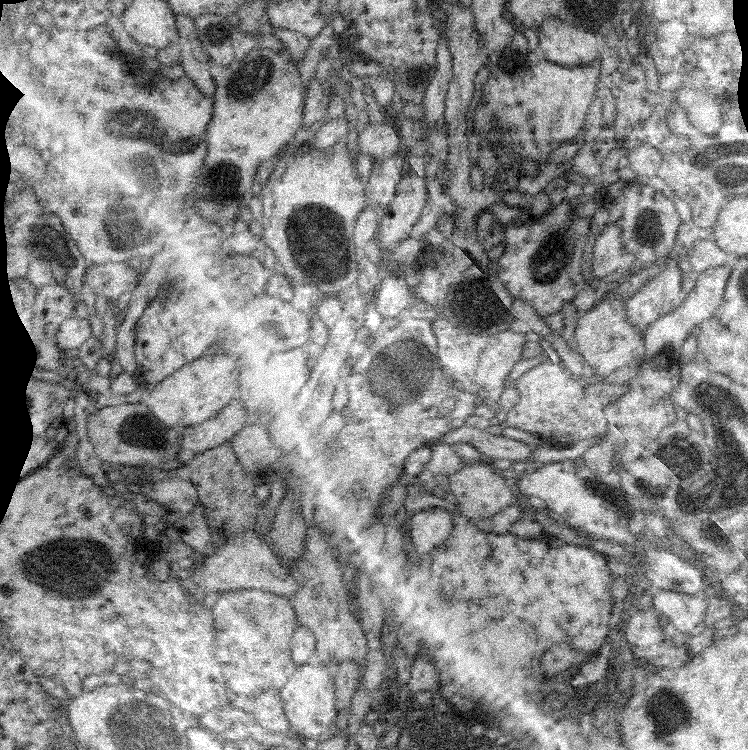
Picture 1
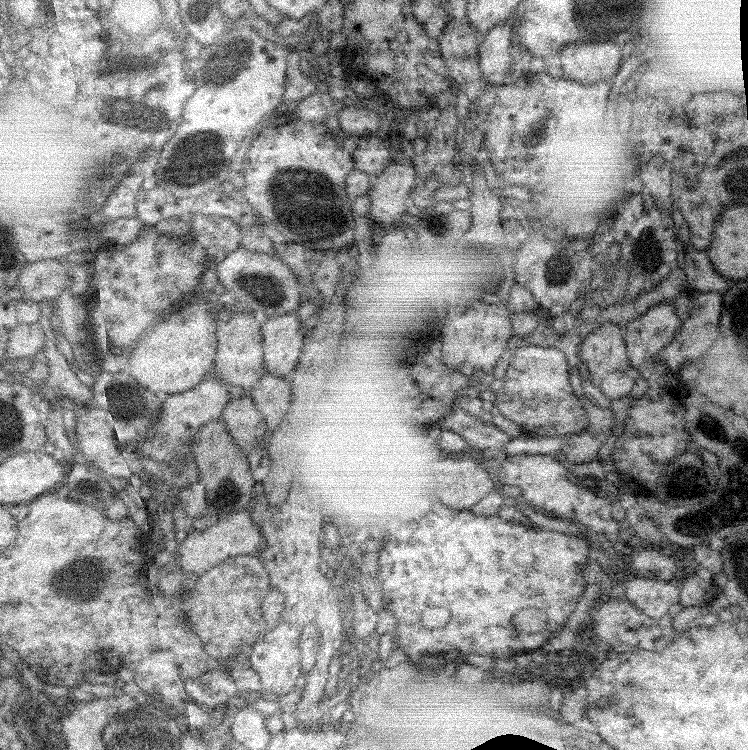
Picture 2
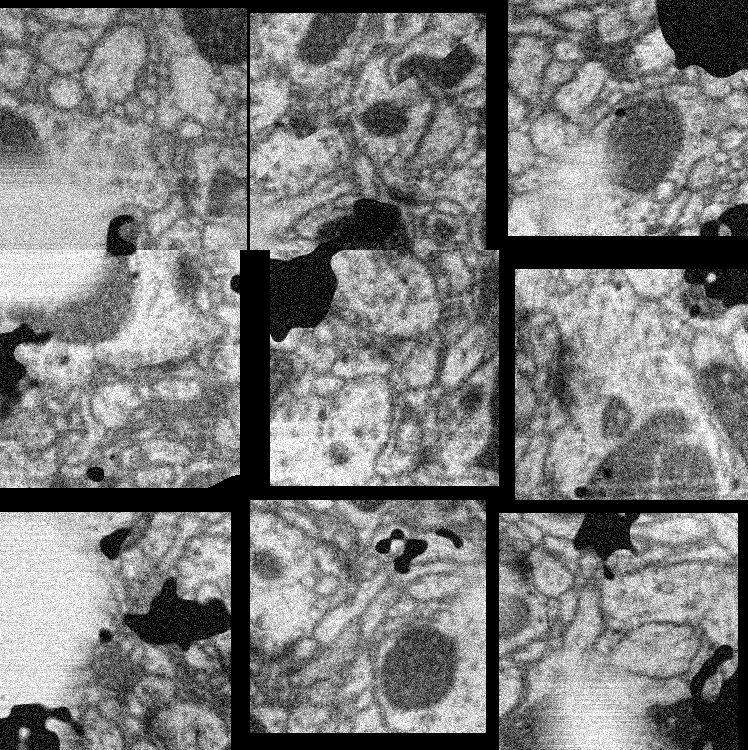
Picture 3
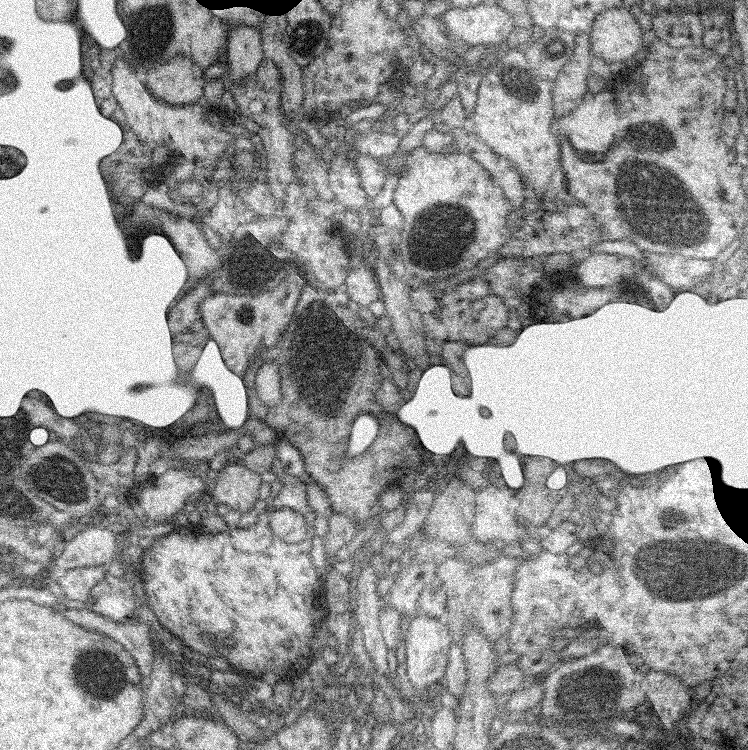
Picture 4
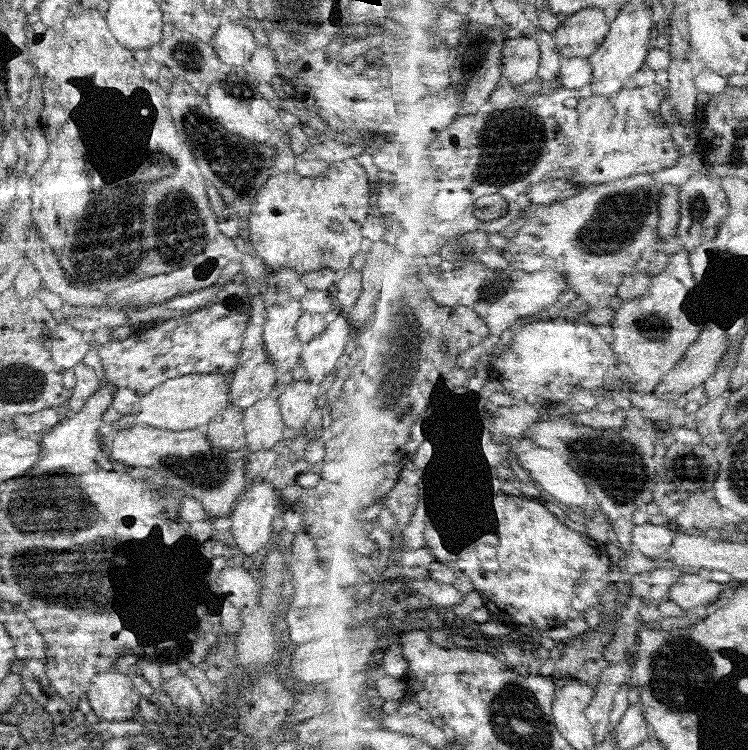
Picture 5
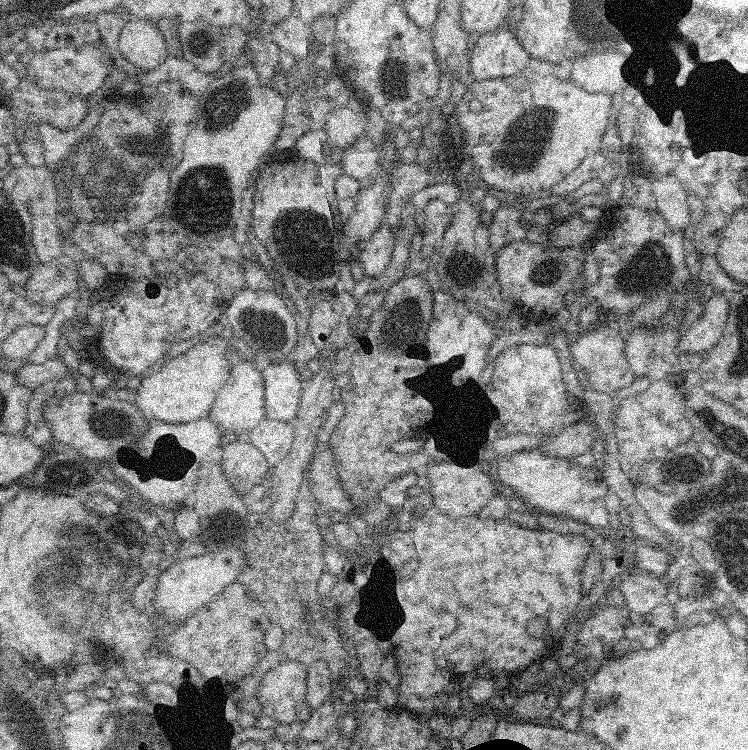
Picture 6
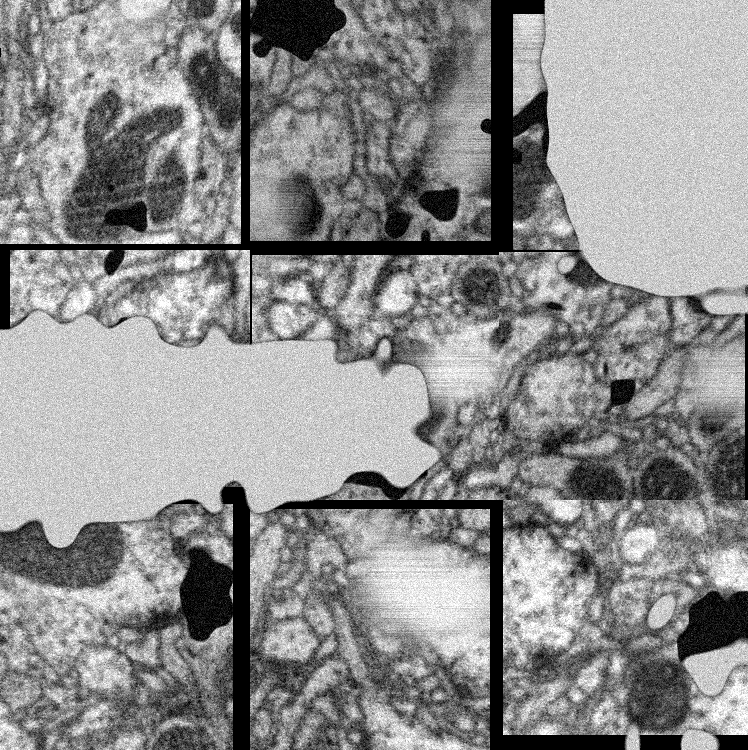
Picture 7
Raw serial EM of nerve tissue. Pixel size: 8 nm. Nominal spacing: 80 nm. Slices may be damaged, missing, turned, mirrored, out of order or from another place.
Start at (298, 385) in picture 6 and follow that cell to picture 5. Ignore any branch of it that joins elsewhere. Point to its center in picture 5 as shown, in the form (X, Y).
(320, 356)

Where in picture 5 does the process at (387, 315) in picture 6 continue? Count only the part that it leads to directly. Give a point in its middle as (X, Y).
(394, 346)

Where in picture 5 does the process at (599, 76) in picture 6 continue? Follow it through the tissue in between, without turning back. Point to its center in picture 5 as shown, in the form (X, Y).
(581, 34)

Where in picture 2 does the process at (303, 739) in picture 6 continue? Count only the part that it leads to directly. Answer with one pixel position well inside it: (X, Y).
(293, 541)

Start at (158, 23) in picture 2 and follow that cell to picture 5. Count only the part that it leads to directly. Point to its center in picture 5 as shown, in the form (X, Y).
(136, 19)

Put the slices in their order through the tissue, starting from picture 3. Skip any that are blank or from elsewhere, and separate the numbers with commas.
3, 5, 7, 4, 1, 2, 6

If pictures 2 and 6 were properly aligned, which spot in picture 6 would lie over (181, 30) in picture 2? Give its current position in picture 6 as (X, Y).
(186, 62)

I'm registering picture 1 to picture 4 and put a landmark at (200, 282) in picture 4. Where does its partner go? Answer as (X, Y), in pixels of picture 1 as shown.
(514, 293)

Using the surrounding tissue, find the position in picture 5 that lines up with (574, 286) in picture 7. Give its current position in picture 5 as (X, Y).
(574, 258)

